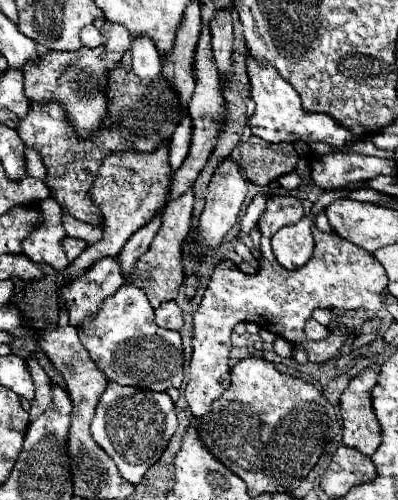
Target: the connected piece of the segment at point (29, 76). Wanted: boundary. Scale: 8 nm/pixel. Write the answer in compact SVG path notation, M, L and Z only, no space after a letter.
M104 24L100 28L102 44L98 48L80 48L74 52L48 52L38 60L30 60L24 68L24 92L30 102L48 104L56 102L64 108L66 120L78 138L92 138L102 128L102 120L108 114L108 74L122 62L122 56L132 46L128 30L120 24Z

